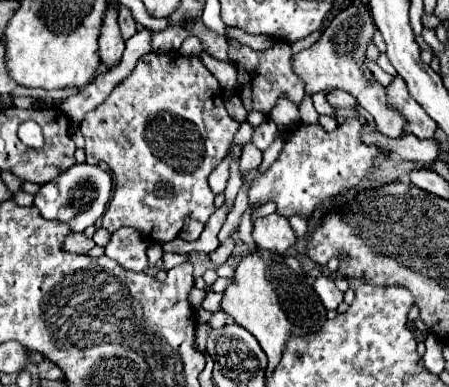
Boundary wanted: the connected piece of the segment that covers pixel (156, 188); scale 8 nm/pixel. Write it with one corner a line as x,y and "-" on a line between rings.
179,51
143,55
133,73
81,121
87,163
105,161
115,177
113,197
103,215
103,227
109,233
119,227
135,227
143,231
147,239
167,243
179,237
185,217
207,223
211,213
215,213
215,195
207,185
207,175
225,159
237,129
239,121
235,121
223,105
219,81
197,55
181,55

